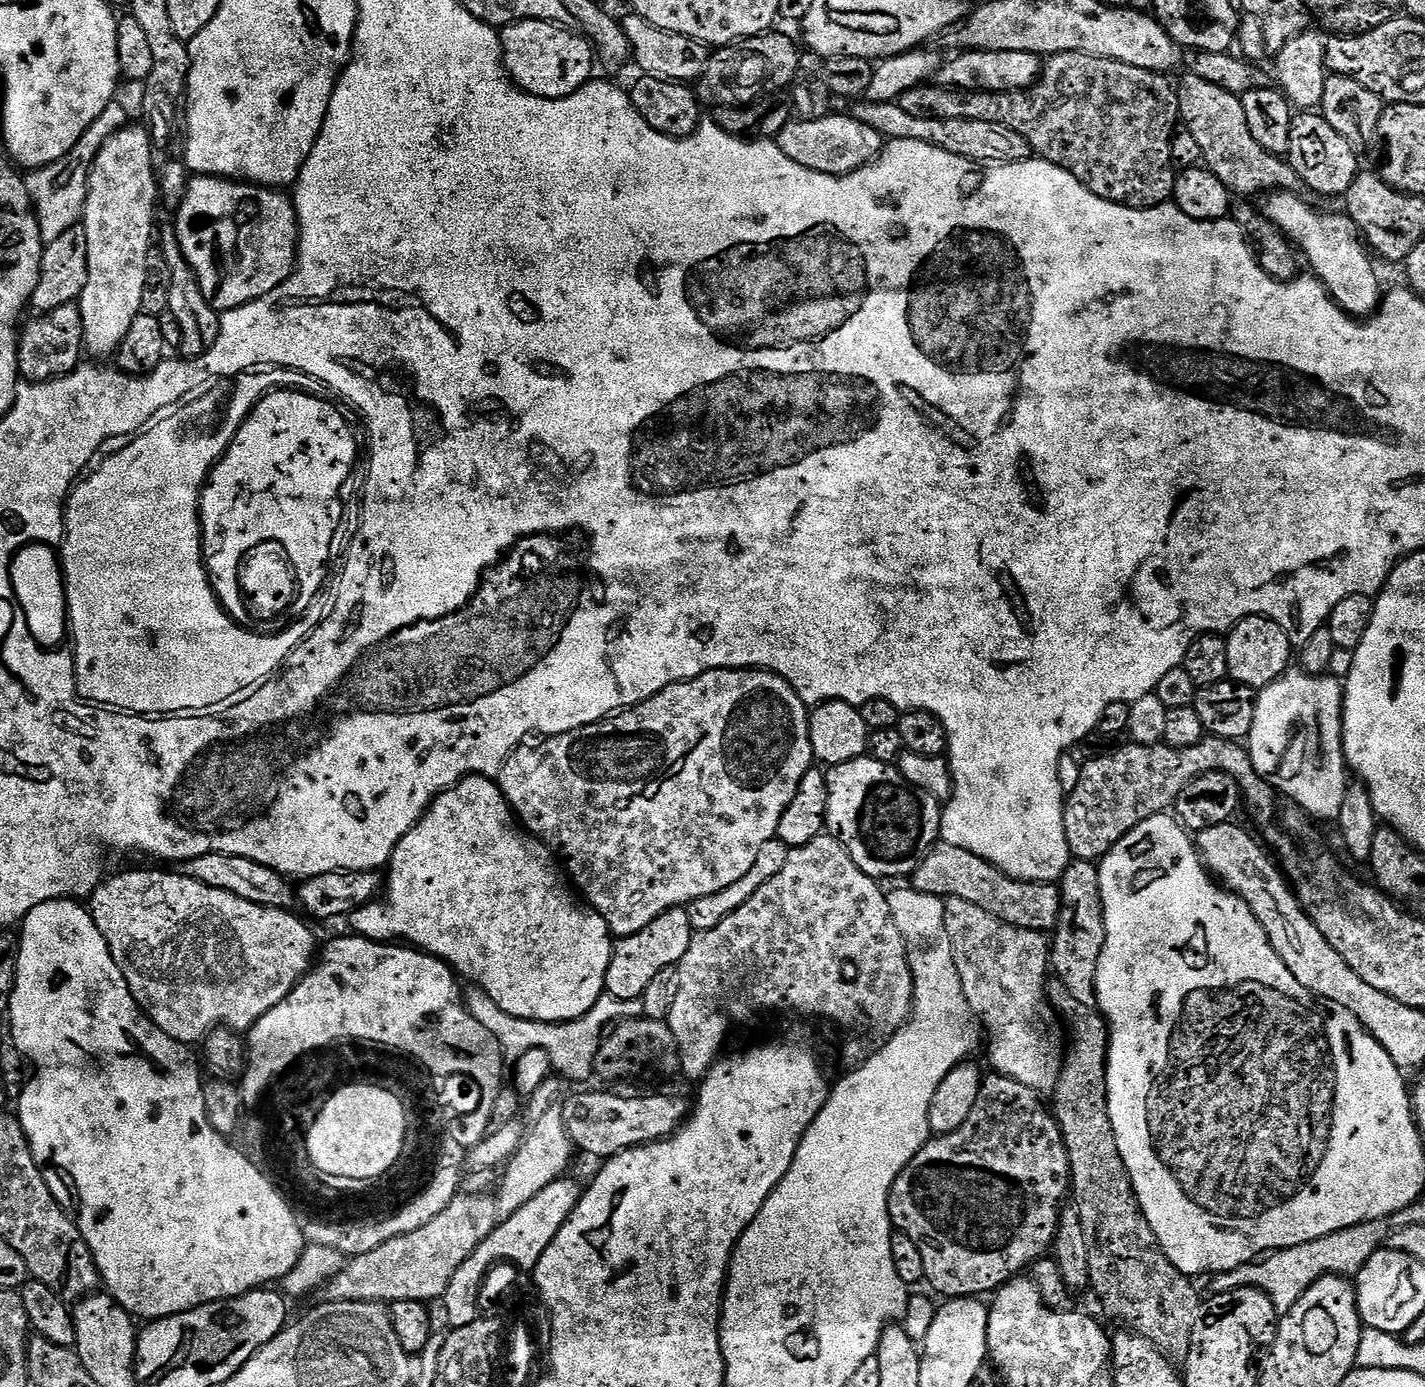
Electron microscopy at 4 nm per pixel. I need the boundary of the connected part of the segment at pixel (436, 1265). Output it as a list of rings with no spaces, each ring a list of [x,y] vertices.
[[[458,1195],[422,1230],[402,1234],[402,1238],[390,1238],[386,1246],[378,1246],[371,1254],[351,1257],[341,1272],[324,1285],[323,1299],[328,1302],[439,1301],[455,1271],[491,1236],[501,1220],[497,1201],[491,1195]]]

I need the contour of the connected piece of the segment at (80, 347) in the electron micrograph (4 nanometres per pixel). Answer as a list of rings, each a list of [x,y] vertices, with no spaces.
[[[75,303],[58,306],[43,314],[33,315],[28,325],[23,325],[16,345],[16,367],[25,381],[41,384],[43,380],[54,380],[80,367],[85,355],[83,320]]]

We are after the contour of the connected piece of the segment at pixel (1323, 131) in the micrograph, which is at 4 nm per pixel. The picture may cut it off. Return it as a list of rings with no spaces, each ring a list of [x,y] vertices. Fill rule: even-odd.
[[[1308,110],[1297,115],[1292,122],[1290,130],[1290,146],[1286,153],[1286,159],[1298,174],[1301,183],[1320,196],[1347,196],[1354,178],[1361,171],[1362,165],[1358,157],[1357,149],[1350,146],[1326,118],[1315,111]]]

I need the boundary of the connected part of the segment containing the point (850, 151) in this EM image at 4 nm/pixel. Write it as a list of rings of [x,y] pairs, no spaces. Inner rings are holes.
[[[829,114],[813,120],[789,119],[788,124],[782,126],[782,130],[774,137],[774,143],[780,147],[782,154],[786,154],[786,158],[790,158],[790,162],[798,162],[798,166],[806,166],[806,170],[845,176],[879,156],[886,141],[878,134],[878,130],[862,126],[862,122],[850,114]]]

